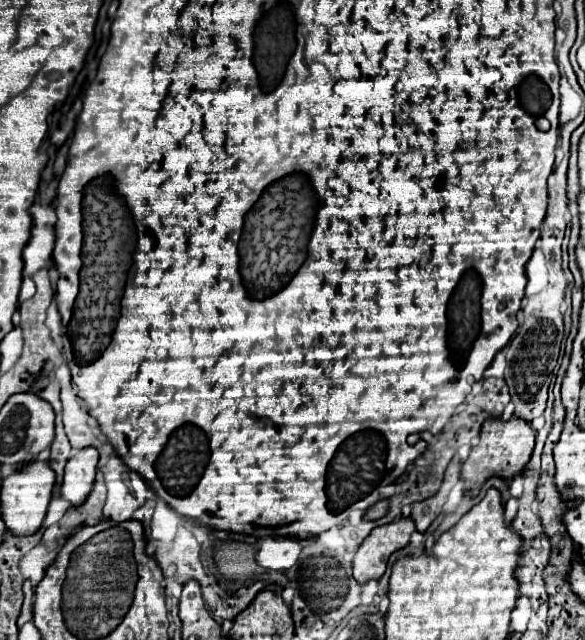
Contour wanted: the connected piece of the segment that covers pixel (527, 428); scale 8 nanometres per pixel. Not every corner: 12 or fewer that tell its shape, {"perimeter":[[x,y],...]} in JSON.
{"perimeter":[[487,418],[461,478],[511,480],[535,446],[523,418]]}

